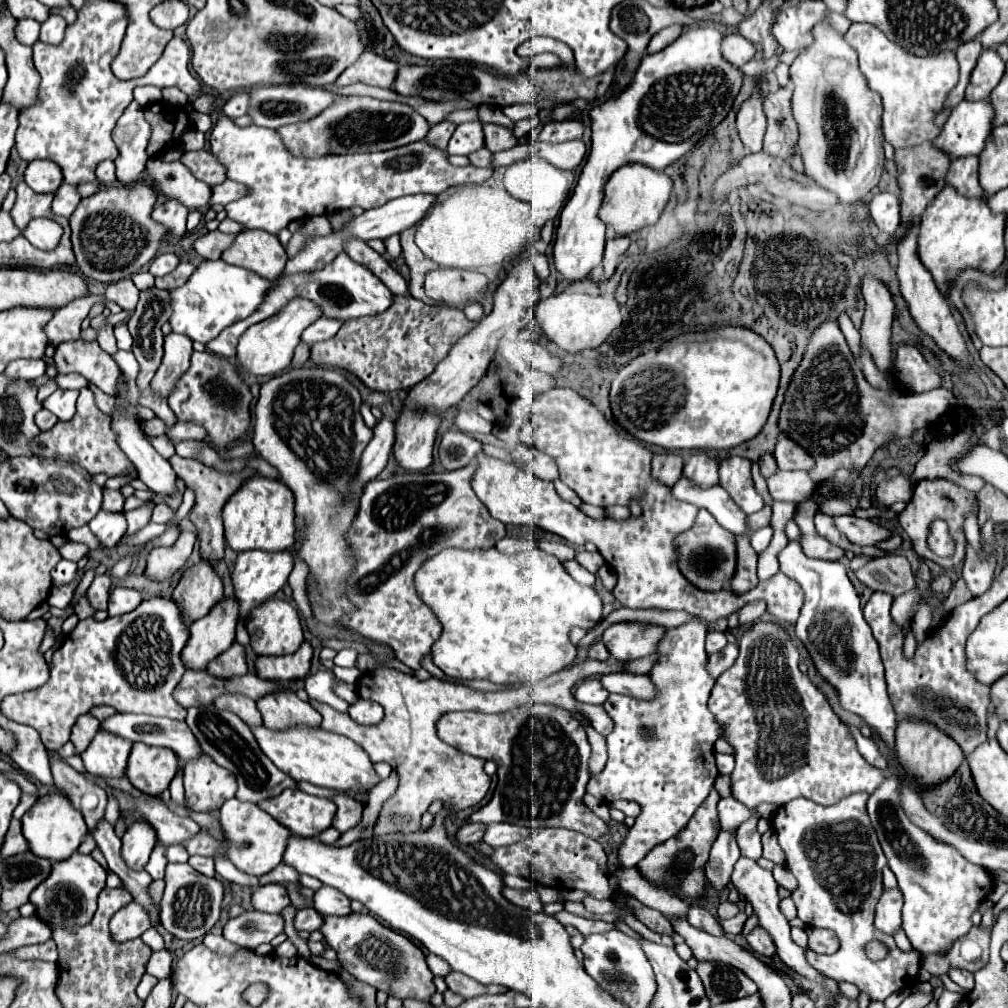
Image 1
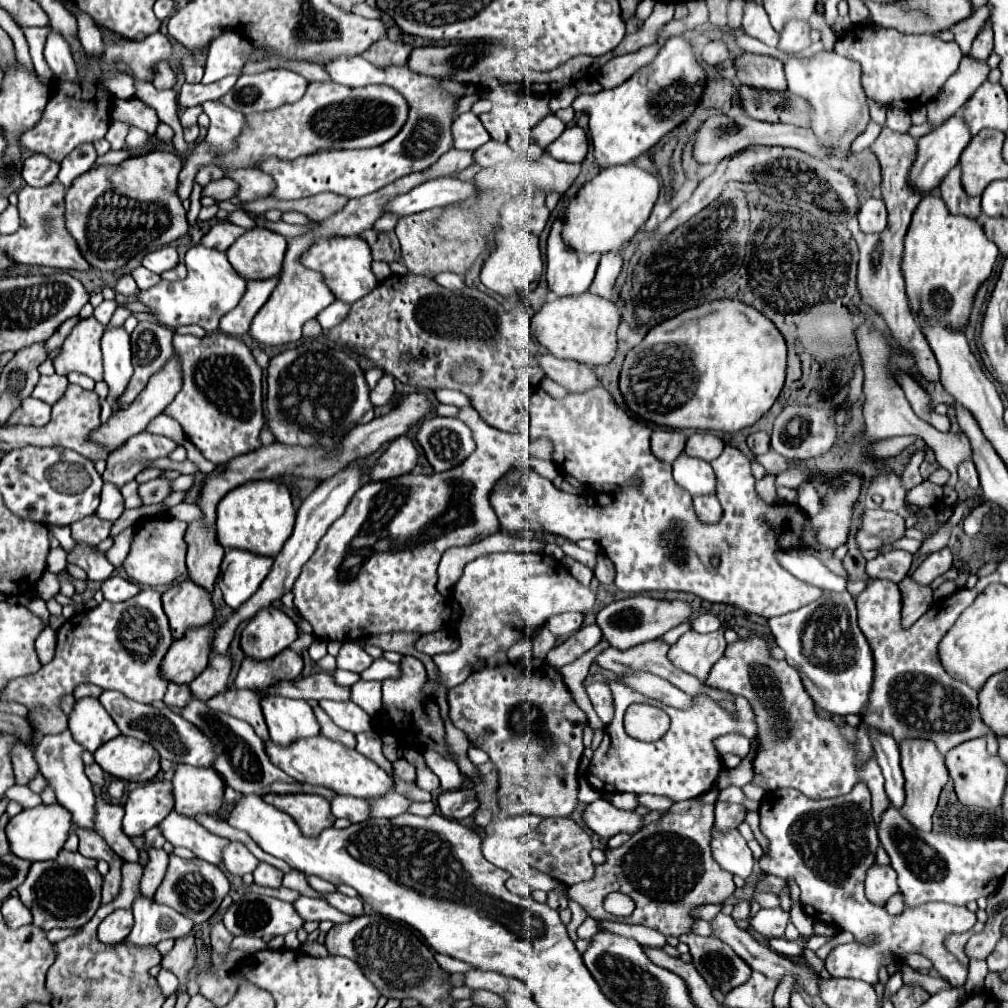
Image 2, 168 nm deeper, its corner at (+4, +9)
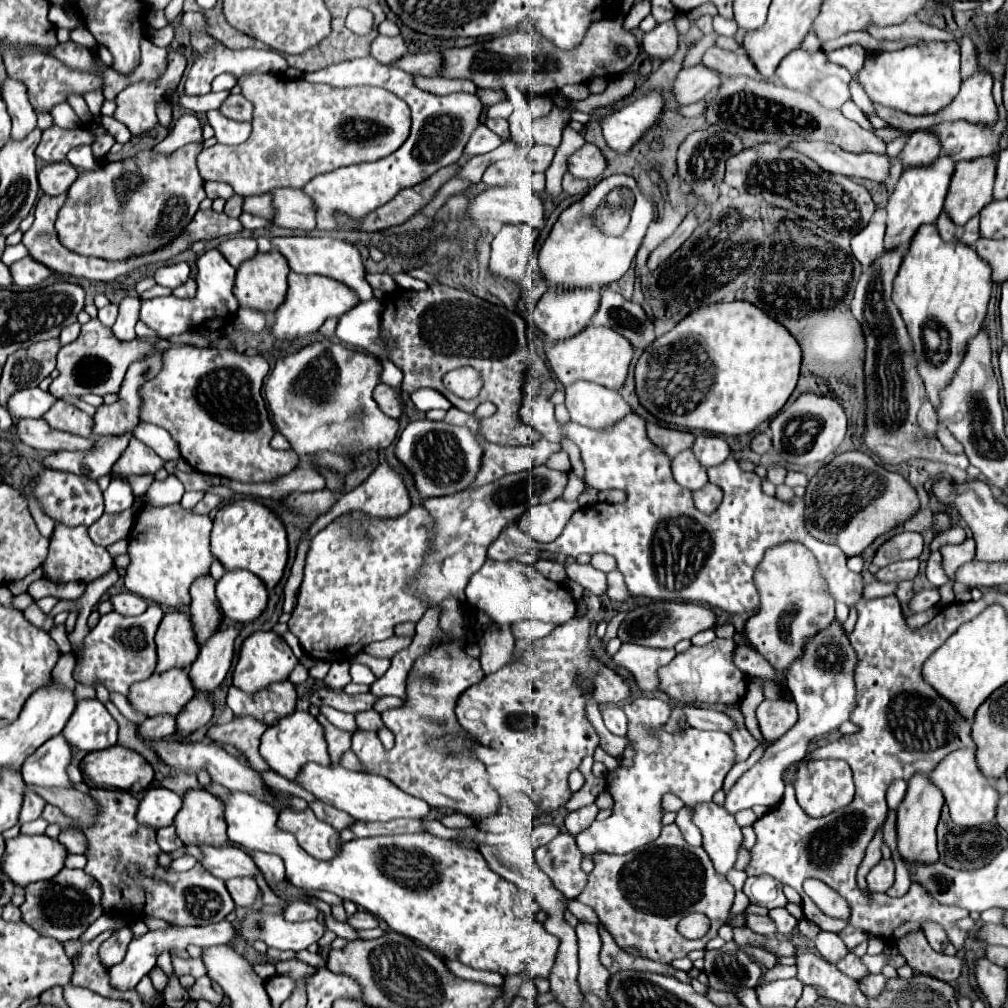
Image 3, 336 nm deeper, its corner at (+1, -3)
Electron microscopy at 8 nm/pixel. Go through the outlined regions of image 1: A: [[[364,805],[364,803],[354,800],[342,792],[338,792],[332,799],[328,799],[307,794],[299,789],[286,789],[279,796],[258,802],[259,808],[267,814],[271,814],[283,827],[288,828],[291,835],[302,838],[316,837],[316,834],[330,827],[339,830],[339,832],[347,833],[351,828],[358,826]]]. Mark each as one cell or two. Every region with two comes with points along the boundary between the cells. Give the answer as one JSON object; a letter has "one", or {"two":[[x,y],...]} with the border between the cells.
{"A":{"two":[[332,799],[336,806],[335,815],[331,821],[332,826]]}}

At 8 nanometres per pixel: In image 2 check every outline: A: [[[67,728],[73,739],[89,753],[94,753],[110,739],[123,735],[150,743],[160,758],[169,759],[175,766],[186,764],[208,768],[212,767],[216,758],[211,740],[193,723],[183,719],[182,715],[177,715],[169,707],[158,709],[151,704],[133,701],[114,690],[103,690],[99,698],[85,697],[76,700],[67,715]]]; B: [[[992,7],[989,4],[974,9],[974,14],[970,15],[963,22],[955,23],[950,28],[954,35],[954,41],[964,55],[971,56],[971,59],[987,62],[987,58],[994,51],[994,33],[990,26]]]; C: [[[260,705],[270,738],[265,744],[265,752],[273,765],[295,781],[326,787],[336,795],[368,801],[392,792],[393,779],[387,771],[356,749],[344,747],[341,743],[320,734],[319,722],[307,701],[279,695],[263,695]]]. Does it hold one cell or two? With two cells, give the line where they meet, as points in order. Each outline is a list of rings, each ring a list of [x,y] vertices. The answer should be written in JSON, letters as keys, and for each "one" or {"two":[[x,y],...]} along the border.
{"A":{"two":[[98,698],[100,704],[121,734]]},"B":{"two":[[988,23],[980,29],[972,40],[968,53]]},"C":{"two":[[320,734],[298,738],[286,746],[270,741]]}}

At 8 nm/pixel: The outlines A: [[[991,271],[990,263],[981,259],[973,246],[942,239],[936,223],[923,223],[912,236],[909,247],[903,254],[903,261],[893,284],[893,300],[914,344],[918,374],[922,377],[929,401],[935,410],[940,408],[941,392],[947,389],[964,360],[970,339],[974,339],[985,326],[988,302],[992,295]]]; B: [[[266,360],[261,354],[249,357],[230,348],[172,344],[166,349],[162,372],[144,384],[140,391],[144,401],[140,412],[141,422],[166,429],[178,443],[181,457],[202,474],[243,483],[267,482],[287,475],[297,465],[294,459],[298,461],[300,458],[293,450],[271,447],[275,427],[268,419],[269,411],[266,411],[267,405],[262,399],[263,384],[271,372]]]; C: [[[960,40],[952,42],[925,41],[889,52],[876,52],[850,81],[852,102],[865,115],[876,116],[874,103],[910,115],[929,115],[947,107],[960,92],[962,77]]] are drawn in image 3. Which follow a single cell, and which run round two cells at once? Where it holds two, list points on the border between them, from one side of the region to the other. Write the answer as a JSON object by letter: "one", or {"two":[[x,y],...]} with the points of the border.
{"A":"one","B":"one","C":{"two":[[855,79],[863,91],[873,103]]}}

